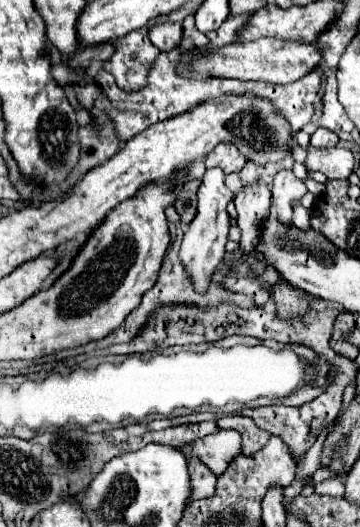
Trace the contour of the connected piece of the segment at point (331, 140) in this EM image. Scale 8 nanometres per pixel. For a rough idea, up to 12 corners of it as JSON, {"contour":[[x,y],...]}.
{"contour":[[318,128],[310,144],[316,148],[336,146],[340,138],[334,132]]}

